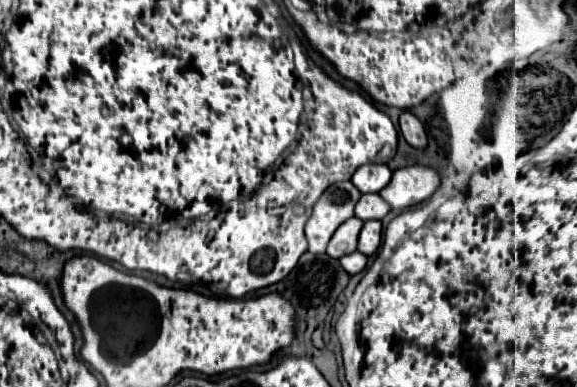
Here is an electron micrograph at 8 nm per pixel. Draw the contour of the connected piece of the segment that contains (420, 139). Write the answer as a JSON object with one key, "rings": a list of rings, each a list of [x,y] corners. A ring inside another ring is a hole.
{"rings":[[[403,111],[403,113],[401,113],[401,117],[399,117],[399,129],[401,129],[405,141],[407,141],[411,147],[417,147],[417,149],[427,147],[425,127],[423,127],[423,123],[421,123],[411,111]]]}

